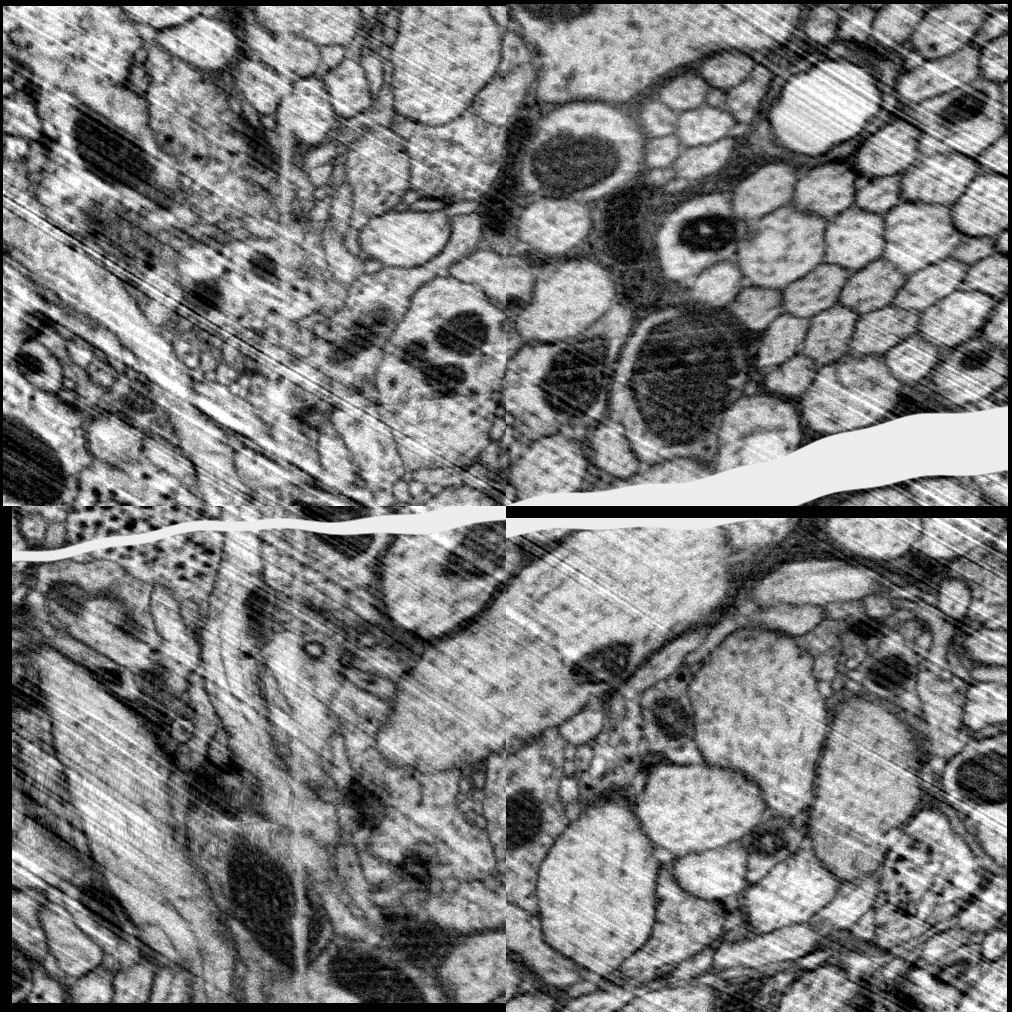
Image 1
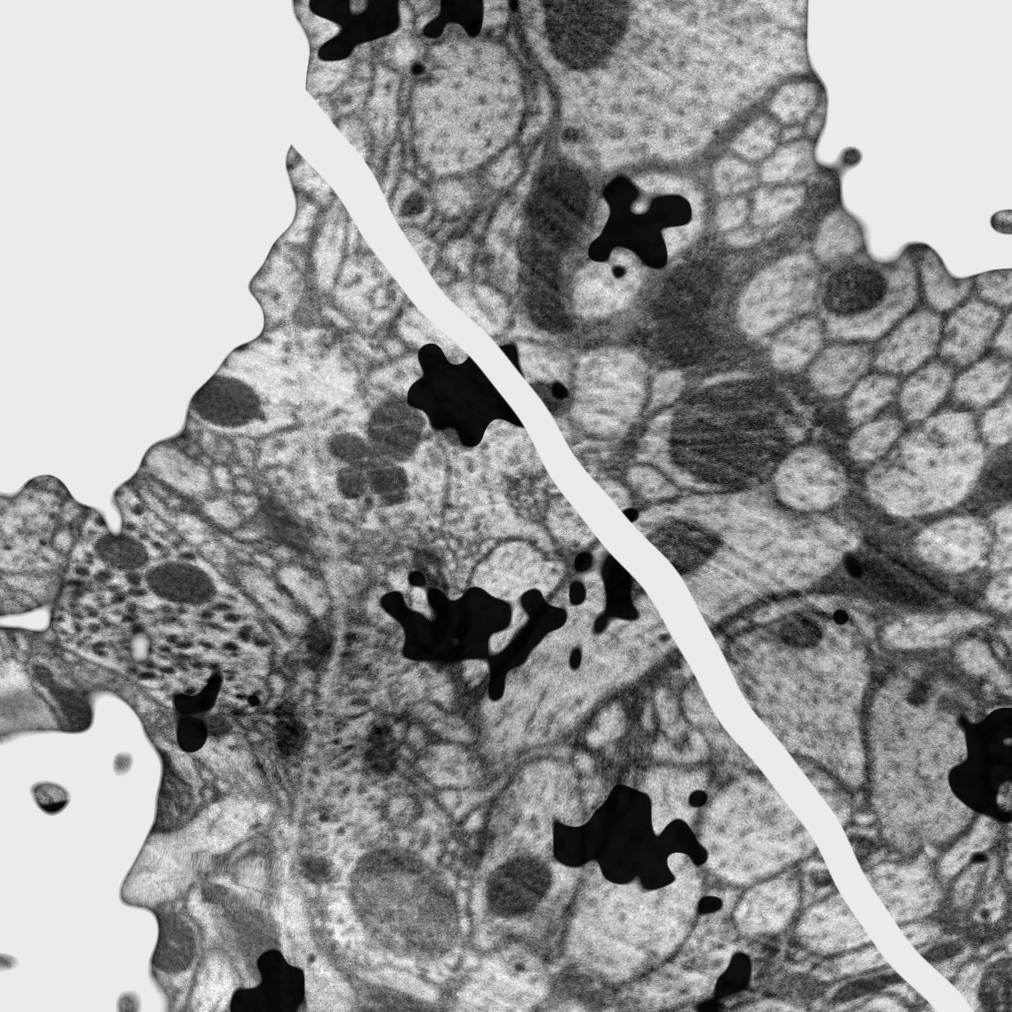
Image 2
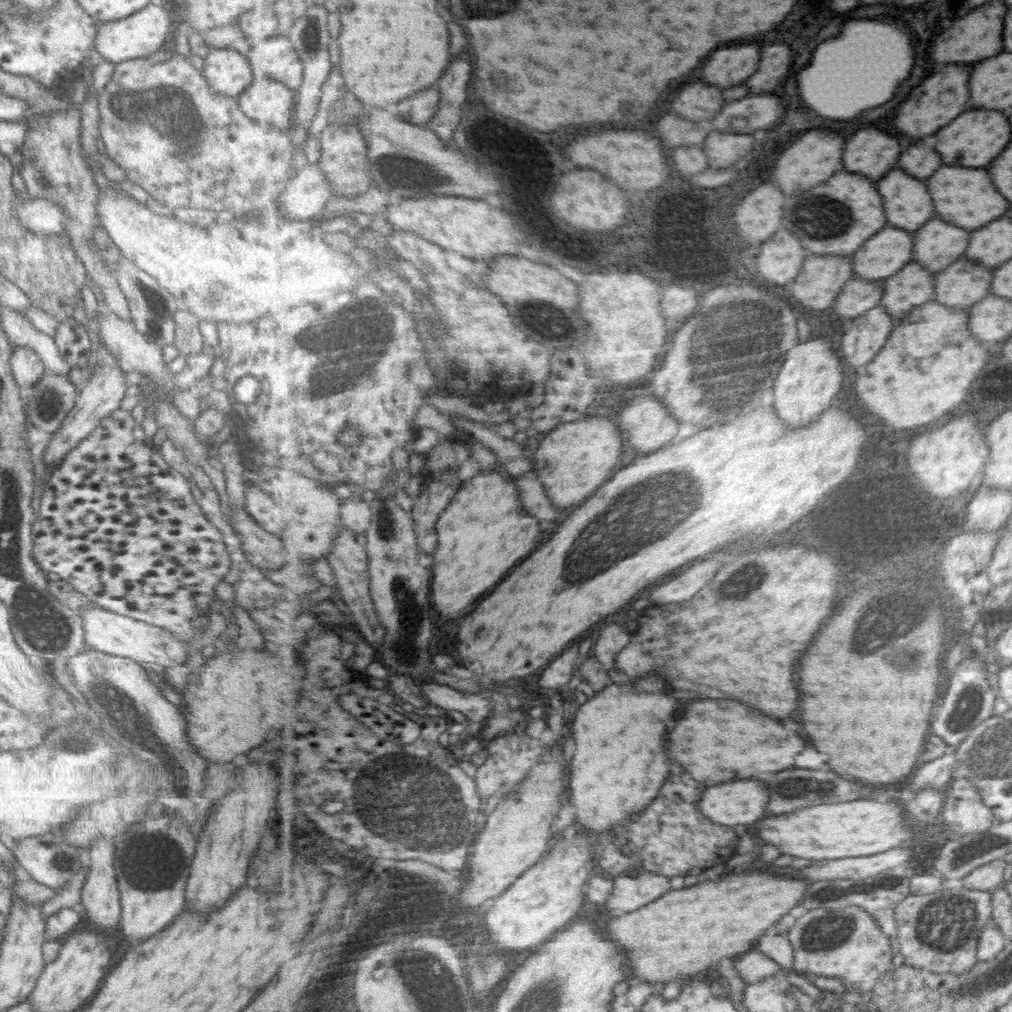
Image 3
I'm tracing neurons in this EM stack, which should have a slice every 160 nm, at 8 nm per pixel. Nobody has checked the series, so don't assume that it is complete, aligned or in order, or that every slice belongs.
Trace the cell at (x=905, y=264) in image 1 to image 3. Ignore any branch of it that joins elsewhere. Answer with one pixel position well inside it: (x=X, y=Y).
(x=968, y=197)

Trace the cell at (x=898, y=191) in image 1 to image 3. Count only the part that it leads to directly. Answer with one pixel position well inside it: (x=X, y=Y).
(x=921, y=163)

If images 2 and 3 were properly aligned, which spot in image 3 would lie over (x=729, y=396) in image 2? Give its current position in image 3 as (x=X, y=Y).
(x=725, y=320)

